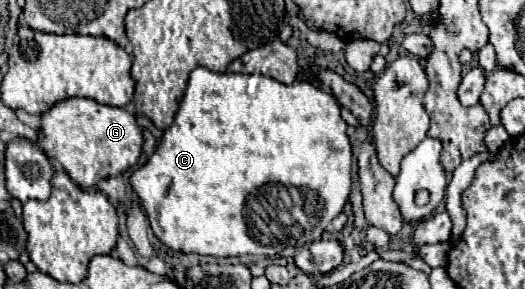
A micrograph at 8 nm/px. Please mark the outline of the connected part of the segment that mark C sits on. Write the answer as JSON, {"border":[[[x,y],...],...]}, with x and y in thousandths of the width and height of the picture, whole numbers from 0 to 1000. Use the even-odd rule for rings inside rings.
{"border":[[[375,232],[360,266],[360,287],[356,287],[349,349],[341,356],[341,384],[333,398],[330,433],[314,453],[291,543],[250,606],[250,640],[272,702],[272,723],[284,751],[291,806],[322,862],[349,869],[349,875],[402,882],[402,889],[448,889],[448,882],[524,889],[543,855],[570,848],[570,827],[581,785],[589,806],[589,841],[600,827],[611,827],[630,758],[653,730],[669,668],[669,536],[672,529],[669,529],[669,495],[661,474],[661,426],[650,412],[650,370],[630,322],[619,322],[585,280],[562,280],[554,294],[539,294],[505,260],[406,253],[390,232]]]}

